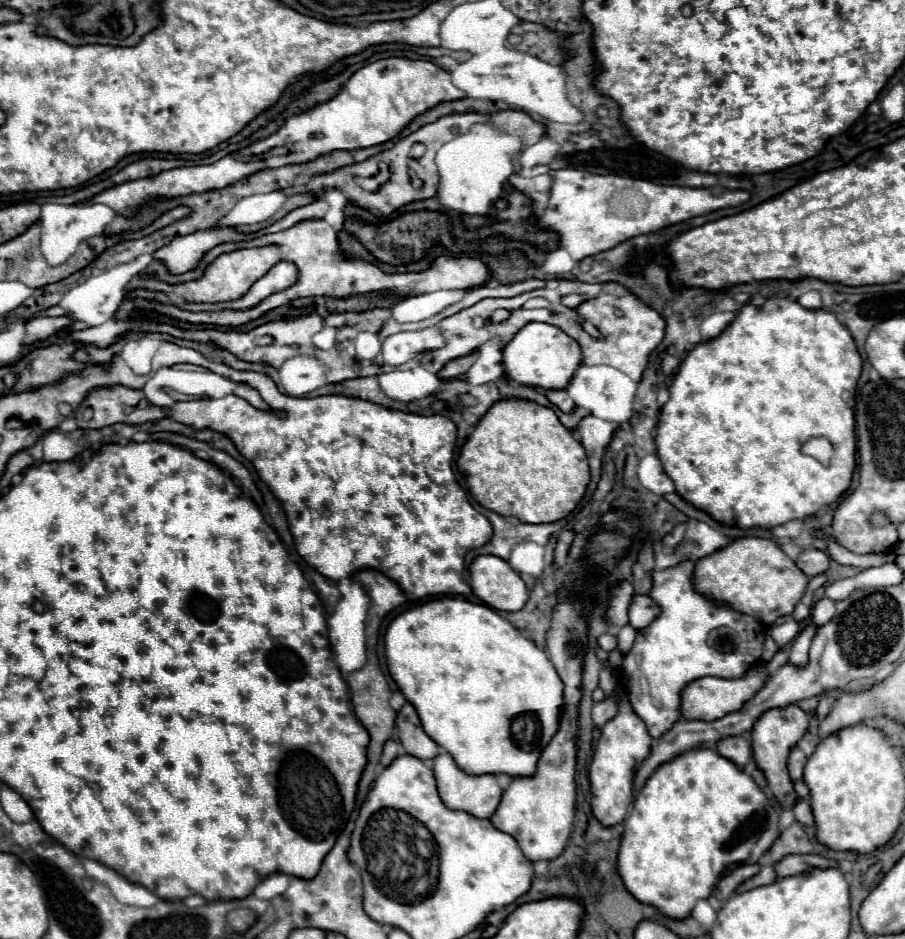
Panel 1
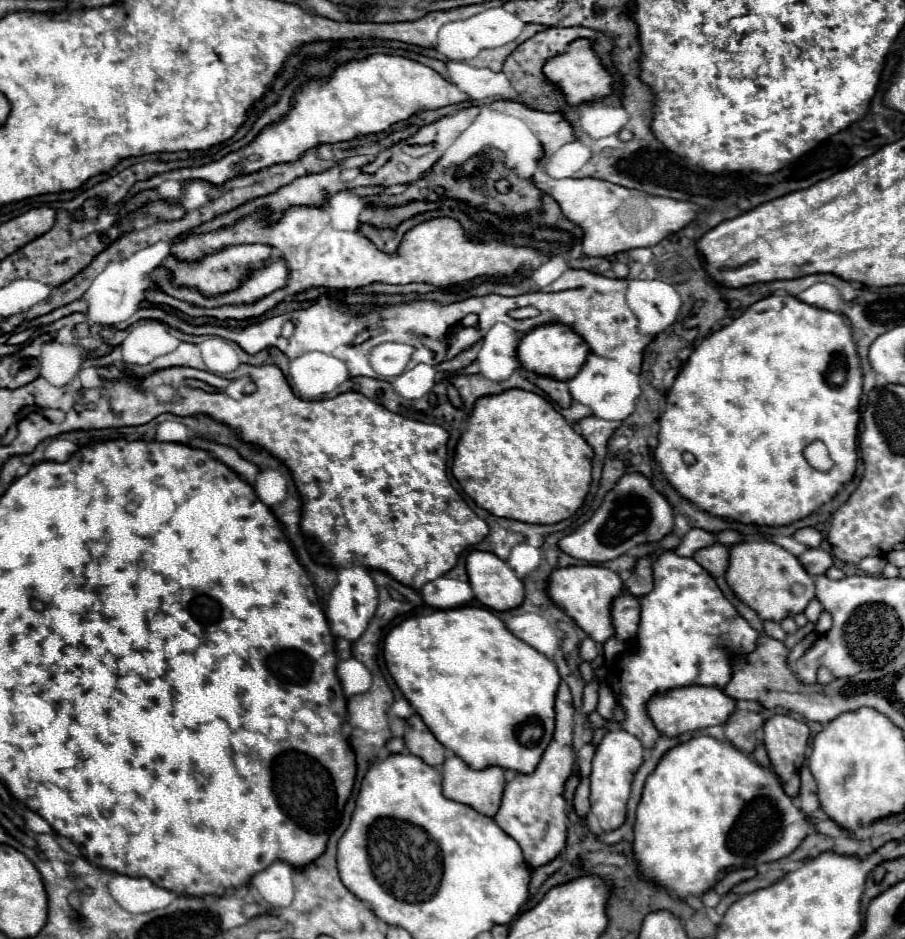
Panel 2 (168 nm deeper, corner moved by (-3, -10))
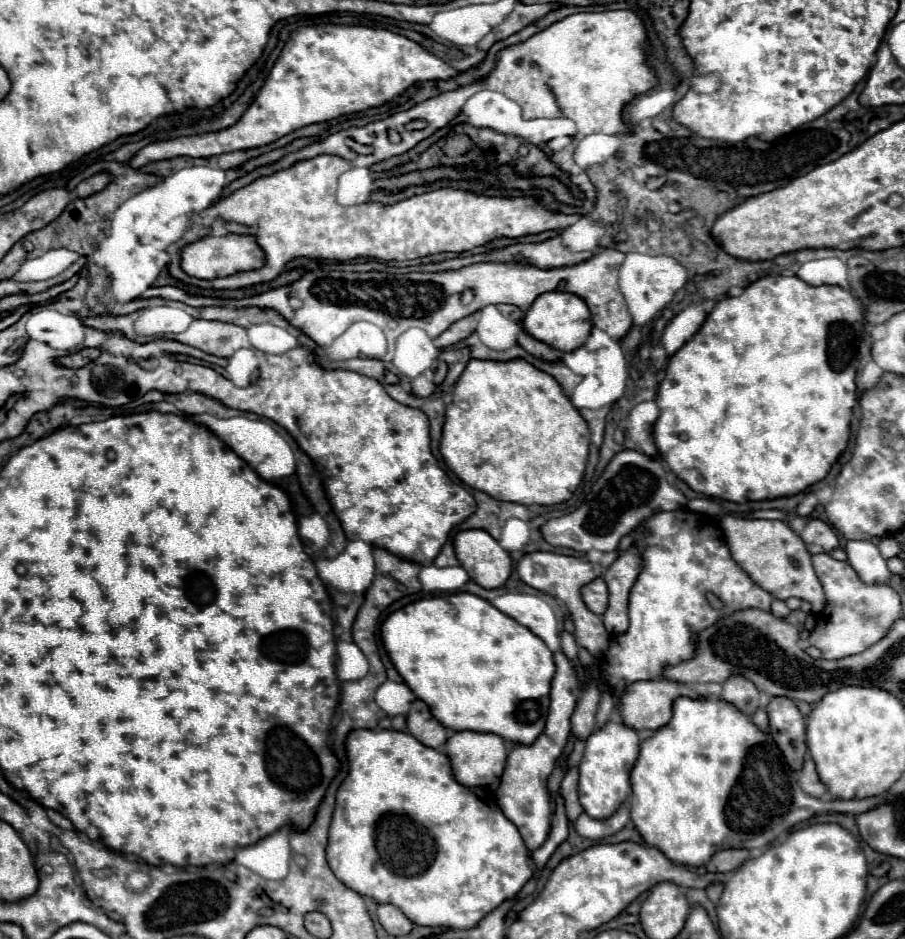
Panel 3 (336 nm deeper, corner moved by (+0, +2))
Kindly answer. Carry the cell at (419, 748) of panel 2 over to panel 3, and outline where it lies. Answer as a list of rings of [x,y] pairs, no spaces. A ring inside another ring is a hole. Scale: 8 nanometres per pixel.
[[[421,699],[413,701],[413,707],[407,715],[407,727],[409,733],[427,747],[441,749],[447,741],[447,729],[431,715],[427,703],[423,703]]]

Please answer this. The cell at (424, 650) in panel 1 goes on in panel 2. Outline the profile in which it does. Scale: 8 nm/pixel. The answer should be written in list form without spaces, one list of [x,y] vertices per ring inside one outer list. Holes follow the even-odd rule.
[[[456,607],[408,617],[386,635],[384,659],[398,689],[426,727],[470,769],[500,767],[524,775],[536,769],[554,735],[554,703],[560,675],[546,655],[516,639],[492,611],[482,607]]]

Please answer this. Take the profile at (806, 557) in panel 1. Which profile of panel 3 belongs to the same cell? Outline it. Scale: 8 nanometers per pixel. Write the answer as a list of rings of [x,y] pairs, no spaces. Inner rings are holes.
[[[809,519],[805,529],[801,531],[801,539],[807,545],[809,553],[829,553],[839,547],[837,533],[831,525],[827,525],[821,519]]]

